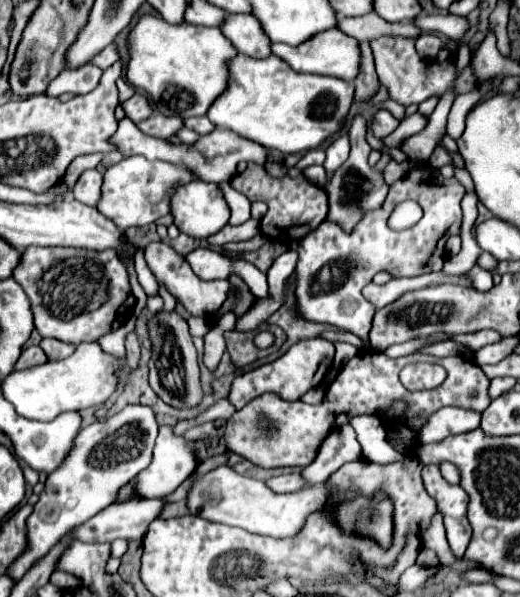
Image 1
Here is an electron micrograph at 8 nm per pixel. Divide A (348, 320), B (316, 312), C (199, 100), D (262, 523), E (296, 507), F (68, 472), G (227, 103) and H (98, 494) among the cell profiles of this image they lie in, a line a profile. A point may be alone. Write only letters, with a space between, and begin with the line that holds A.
A B
C
D E
F H
G

